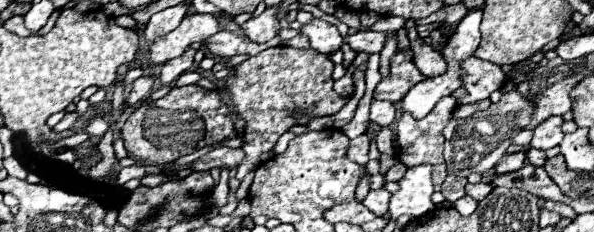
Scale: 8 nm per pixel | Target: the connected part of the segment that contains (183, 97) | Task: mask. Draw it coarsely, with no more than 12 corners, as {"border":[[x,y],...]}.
{"border":[[175,86],[123,124],[131,158],[165,166],[235,126],[217,90]]}

